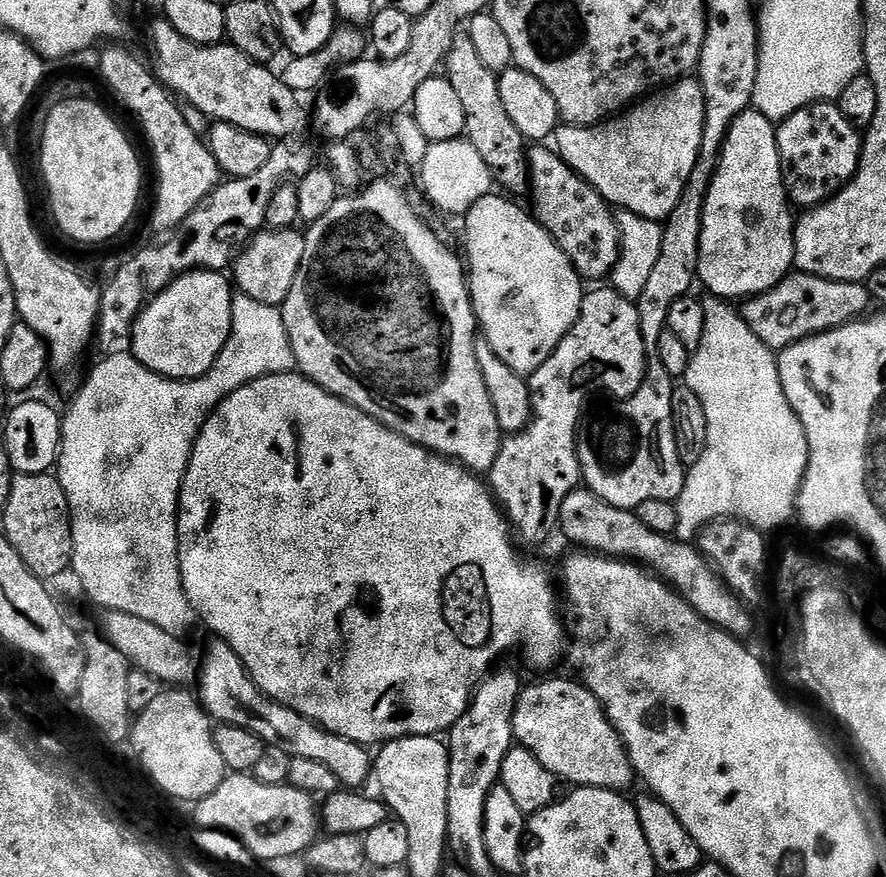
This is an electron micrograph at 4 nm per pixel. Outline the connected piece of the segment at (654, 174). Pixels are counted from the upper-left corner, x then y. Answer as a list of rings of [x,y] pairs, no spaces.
[[[681,78],[663,90],[653,91],[647,98],[633,103],[623,114],[617,115],[615,119],[609,118],[603,124],[594,124],[591,128],[575,128],[573,124],[557,127],[554,148],[609,204],[642,218],[664,222],[682,198],[683,188],[698,160],[703,124],[704,100],[700,81],[696,78]]]

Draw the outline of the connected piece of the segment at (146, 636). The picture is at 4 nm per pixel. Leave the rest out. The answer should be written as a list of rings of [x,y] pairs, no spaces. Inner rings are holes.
[[[108,612],[105,615],[102,635],[108,640],[118,654],[122,654],[135,671],[145,672],[160,680],[164,686],[188,686],[198,676],[198,660],[192,657],[192,652],[183,643],[181,637],[166,634],[164,630],[158,630],[156,626],[148,622],[142,622],[140,618],[134,618],[132,614],[121,612]]]

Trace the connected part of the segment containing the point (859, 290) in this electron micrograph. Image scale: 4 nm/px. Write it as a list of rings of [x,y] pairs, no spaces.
[[[793,271],[785,280],[778,282],[778,286],[747,297],[738,311],[766,347],[783,350],[807,336],[817,336],[861,319],[869,311],[868,304],[870,297],[863,283],[838,282]]]

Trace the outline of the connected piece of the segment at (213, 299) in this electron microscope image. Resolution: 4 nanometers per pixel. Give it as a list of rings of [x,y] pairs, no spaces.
[[[223,271],[185,272],[145,303],[130,333],[130,351],[142,366],[168,380],[193,380],[214,366],[232,333],[234,288],[224,275]]]

